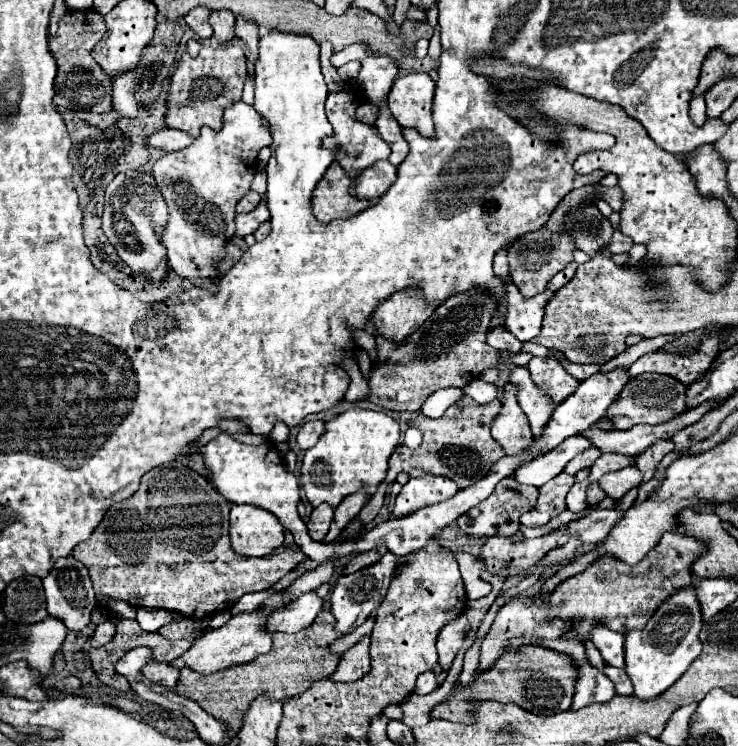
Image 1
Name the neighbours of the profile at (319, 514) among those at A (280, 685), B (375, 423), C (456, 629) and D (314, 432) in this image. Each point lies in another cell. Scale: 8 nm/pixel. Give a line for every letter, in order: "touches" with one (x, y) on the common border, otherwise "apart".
A: apart
B: touches (325, 502)
C: apart
D: apart

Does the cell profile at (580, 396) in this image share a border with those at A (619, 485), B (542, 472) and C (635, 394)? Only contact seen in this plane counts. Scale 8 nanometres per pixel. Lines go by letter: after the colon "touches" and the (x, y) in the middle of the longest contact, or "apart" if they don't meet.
A: apart
B: touches (557, 445)
C: touches (616, 398)

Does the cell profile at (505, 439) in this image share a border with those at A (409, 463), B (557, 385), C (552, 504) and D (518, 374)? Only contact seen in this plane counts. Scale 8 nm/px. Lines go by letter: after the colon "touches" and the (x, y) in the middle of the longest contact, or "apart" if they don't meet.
A: touches (491, 425)
B: apart
C: apart
D: touches (521, 409)

